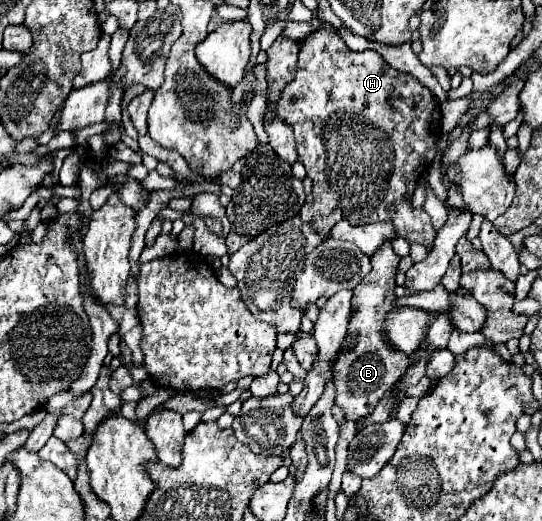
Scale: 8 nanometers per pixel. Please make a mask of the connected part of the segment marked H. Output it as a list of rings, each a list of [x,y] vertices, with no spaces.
[[[322,22],[322,30],[314,32],[300,44],[296,78],[284,88],[276,112],[292,126],[298,162],[304,164],[306,174],[314,182],[312,192],[300,208],[302,222],[310,224],[324,240],[340,220],[352,222],[352,226],[392,222],[396,232],[408,242],[432,244],[436,230],[424,218],[424,212],[414,212],[412,208],[416,182],[428,172],[436,154],[436,142],[442,136],[440,106],[432,92],[414,76],[390,68],[378,52],[348,50],[344,40],[336,36],[326,22]]]

